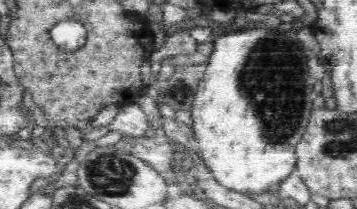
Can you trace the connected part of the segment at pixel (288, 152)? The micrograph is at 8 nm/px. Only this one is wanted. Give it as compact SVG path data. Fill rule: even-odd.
M231 28L224 35L218 38L213 38L213 50L211 54L206 57L206 69L200 83L198 84L194 100L191 107L191 119L193 121L192 128L194 137L200 145L200 159L204 159L203 163L208 165L208 169L212 171L212 175L216 177L216 181L222 185L223 188L233 189L237 193L262 193L272 187L278 185L288 177L295 173L297 165L297 157L295 154L296 146L302 139L303 133L306 131L310 115L313 111L312 101L315 99L313 85L315 80L311 78L311 73L307 64L308 56L304 52L302 42L296 38L296 33L285 31L281 28L249 28L242 29Z

